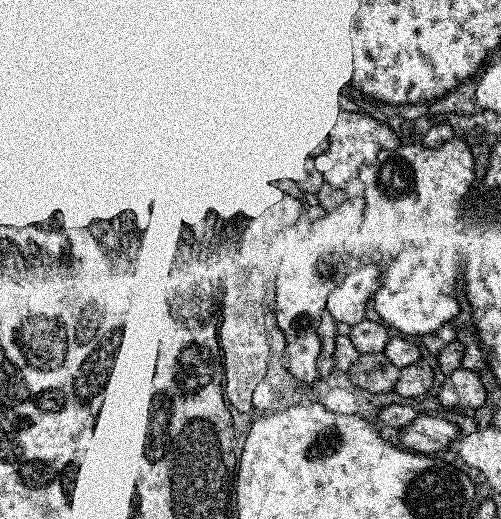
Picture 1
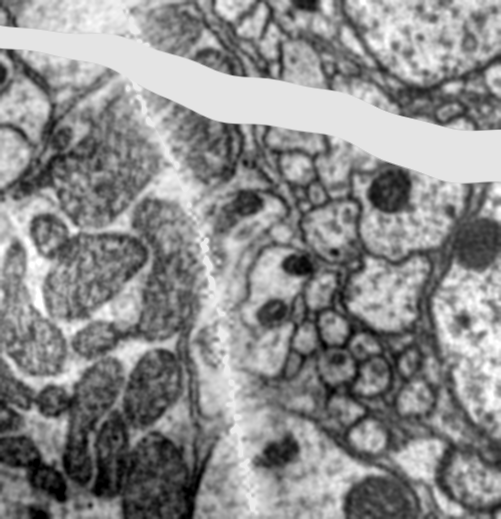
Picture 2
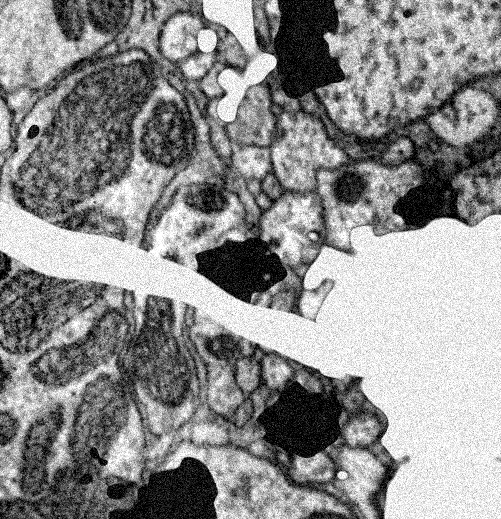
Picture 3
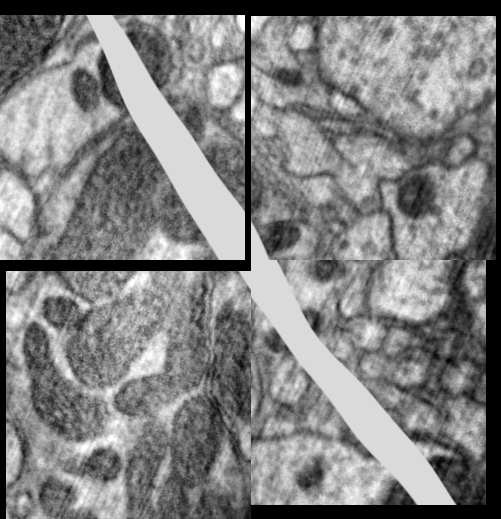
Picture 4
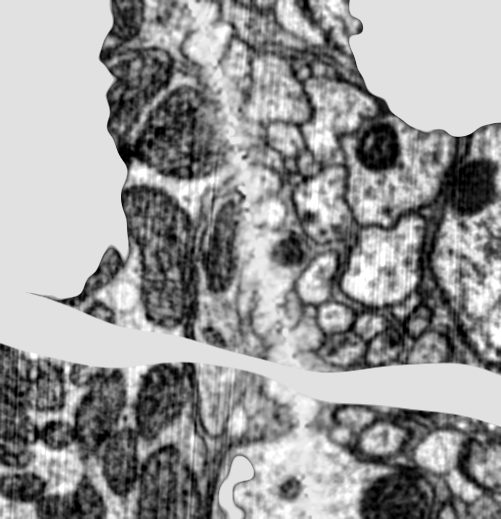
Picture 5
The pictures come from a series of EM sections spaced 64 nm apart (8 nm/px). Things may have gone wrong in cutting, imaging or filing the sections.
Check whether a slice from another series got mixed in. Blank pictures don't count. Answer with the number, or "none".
none

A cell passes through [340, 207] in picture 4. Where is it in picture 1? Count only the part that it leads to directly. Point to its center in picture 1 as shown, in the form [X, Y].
[330, 199]

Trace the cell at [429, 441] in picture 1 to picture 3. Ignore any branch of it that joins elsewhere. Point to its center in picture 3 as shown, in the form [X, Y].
[311, 466]

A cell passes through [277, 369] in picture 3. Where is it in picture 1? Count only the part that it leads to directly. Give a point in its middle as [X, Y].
[370, 337]

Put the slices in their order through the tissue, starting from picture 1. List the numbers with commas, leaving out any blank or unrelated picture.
1, 5, 2, 4, 3

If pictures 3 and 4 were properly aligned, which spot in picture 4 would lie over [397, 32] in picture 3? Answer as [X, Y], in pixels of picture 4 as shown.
[446, 23]

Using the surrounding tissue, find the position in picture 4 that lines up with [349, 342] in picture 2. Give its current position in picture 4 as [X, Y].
[391, 343]

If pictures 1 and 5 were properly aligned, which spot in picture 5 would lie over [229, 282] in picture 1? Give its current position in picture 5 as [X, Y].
[206, 284]

